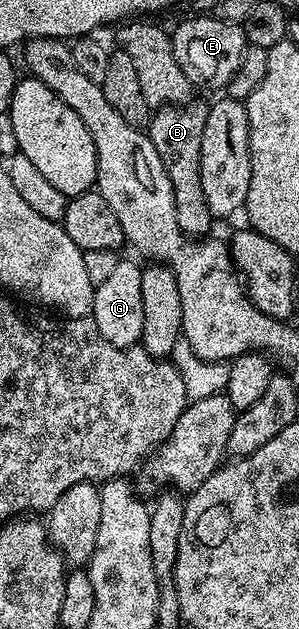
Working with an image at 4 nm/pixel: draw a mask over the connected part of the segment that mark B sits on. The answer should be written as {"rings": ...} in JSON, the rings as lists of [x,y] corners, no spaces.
{"rings":[[[190,102],[180,106],[158,108],[152,113],[147,125],[147,134],[159,150],[159,158],[163,162],[163,170],[167,170],[167,178],[171,178],[171,190],[175,194],[175,218],[179,222],[179,230],[190,238],[201,238],[212,224],[215,217],[211,210],[207,210],[207,198],[203,194],[203,178],[199,178],[199,150],[203,150],[203,126],[209,113],[208,107],[203,103]]]}

